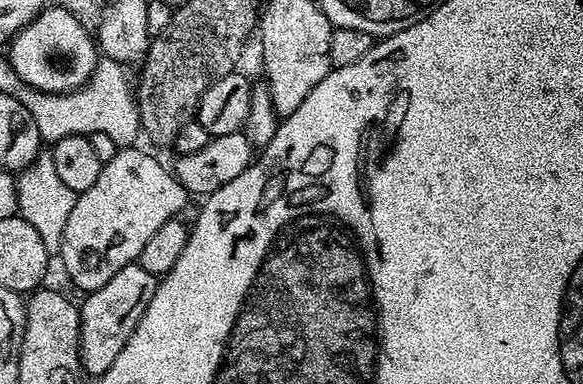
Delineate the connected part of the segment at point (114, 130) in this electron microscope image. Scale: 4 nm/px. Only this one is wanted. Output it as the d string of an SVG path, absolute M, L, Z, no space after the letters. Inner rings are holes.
M105 56L98 61L91 80L75 91L34 91L27 103L42 139L54 144L73 135L90 137L95 133L107 133L118 147L134 147L143 129L140 103L135 100L128 72L126 65Z

